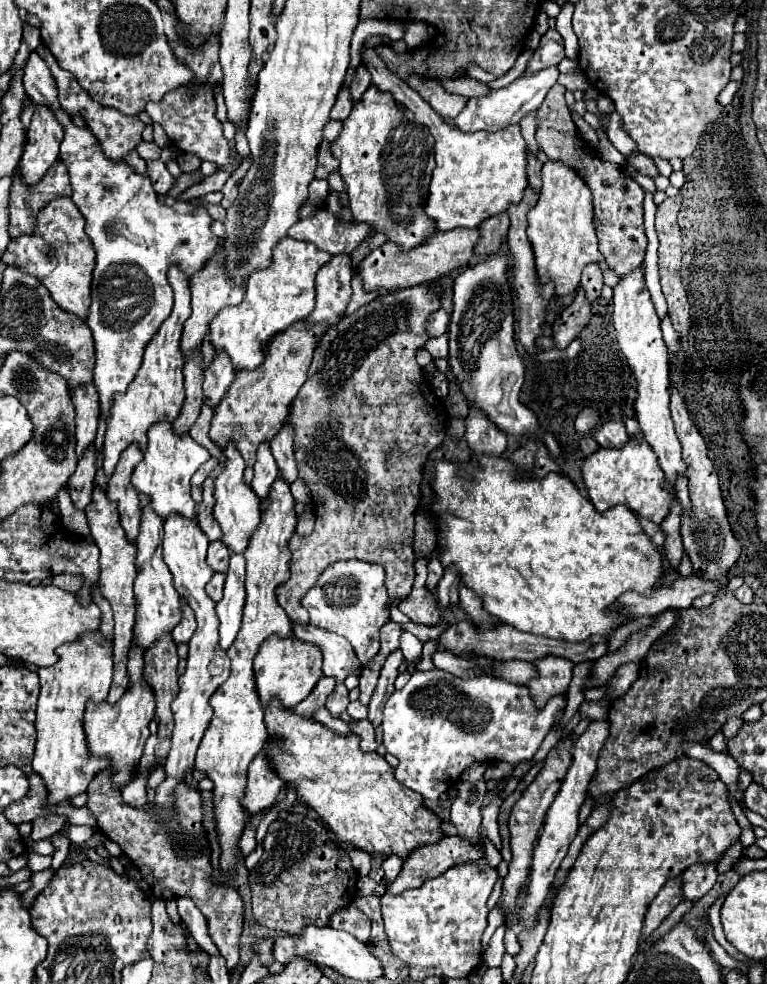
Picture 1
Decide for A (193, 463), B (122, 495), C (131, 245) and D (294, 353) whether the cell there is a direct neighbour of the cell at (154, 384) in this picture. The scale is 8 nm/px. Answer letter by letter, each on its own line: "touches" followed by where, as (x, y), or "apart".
A: touches (148, 430)
B: touches (123, 451)
C: touches (154, 334)
D: apart

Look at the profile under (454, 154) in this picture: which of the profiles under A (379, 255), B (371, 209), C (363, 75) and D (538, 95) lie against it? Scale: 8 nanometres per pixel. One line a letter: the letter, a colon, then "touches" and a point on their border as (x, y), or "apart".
A: touches (451, 229)
B: touches (431, 173)
C: touches (369, 72)
D: touches (482, 130)

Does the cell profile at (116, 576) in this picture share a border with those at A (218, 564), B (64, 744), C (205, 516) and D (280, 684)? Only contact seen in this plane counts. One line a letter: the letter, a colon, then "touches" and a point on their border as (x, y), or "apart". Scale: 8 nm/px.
A: apart
B: touches (112, 669)
C: apart
D: apart

